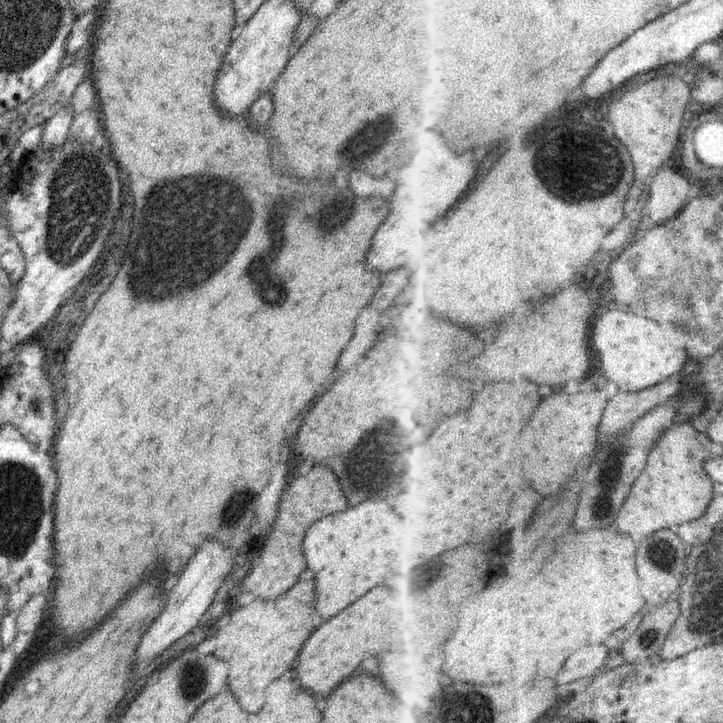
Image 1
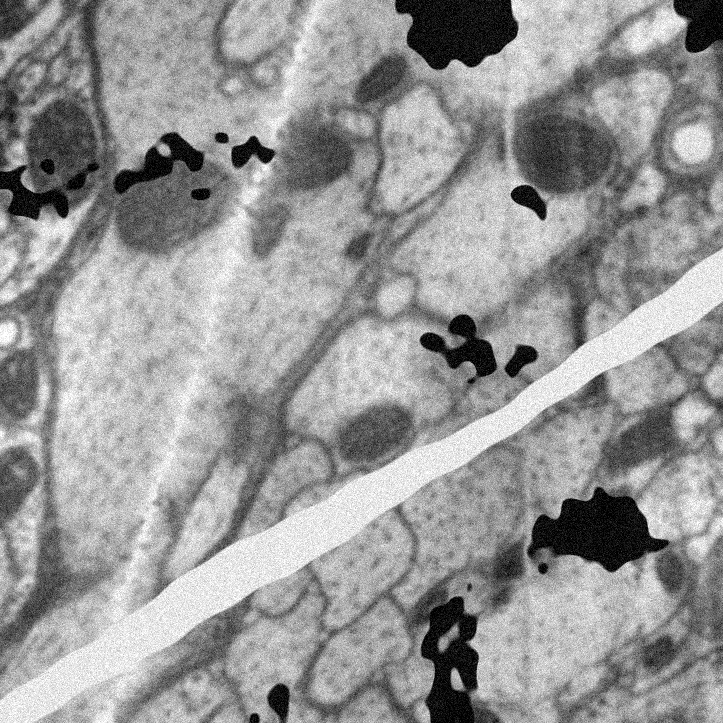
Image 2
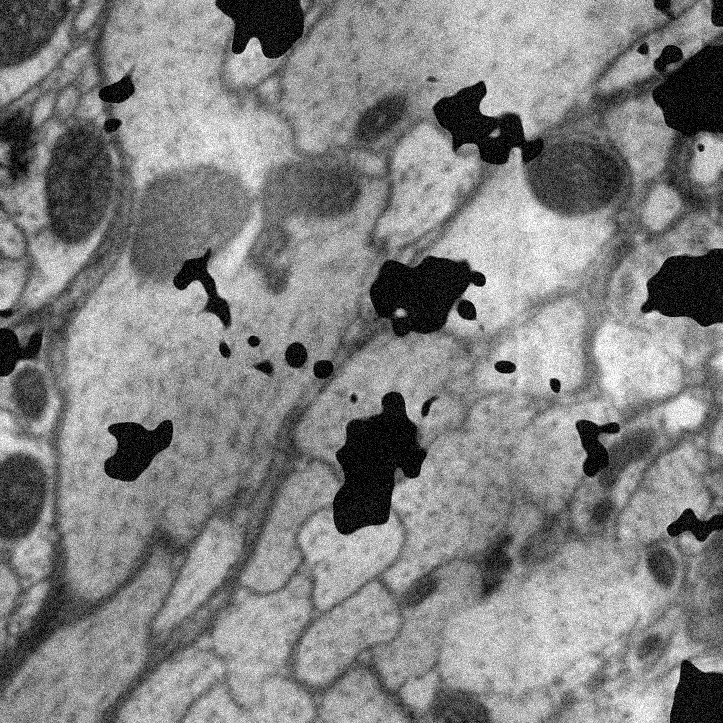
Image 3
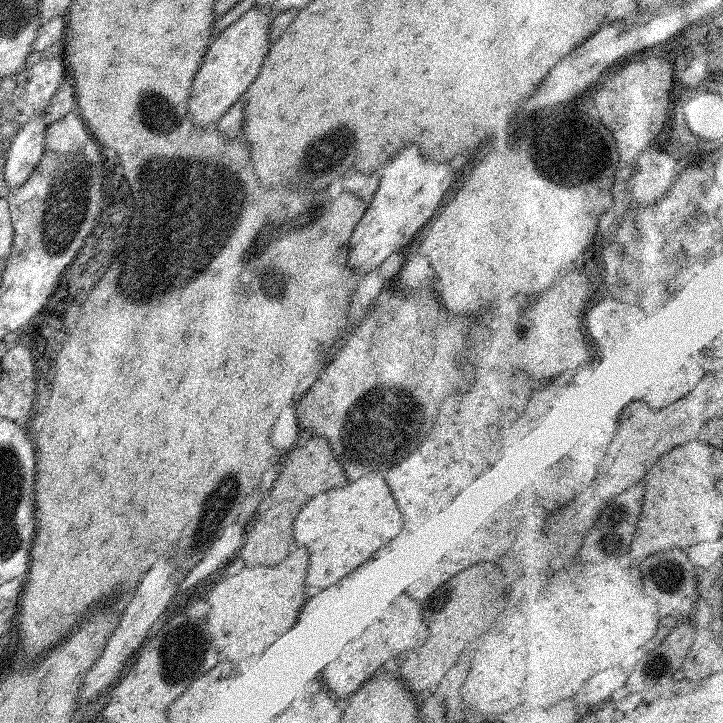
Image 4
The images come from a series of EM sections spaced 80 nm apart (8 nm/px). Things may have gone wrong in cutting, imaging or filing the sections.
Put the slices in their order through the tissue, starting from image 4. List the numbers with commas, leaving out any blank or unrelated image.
4, 1, 3, 2

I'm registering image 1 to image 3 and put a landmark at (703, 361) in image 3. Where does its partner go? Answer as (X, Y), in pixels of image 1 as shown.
(703, 351)

